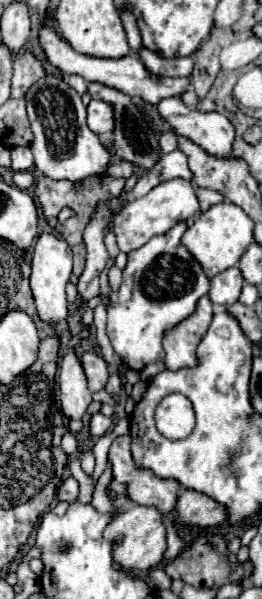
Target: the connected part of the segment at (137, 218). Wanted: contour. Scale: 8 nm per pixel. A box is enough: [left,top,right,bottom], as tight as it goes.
[114,179,200,253]

